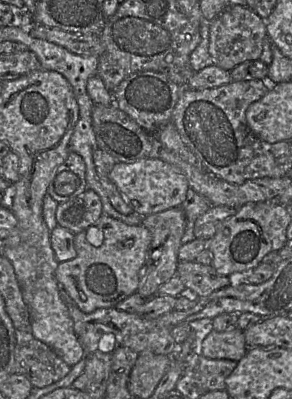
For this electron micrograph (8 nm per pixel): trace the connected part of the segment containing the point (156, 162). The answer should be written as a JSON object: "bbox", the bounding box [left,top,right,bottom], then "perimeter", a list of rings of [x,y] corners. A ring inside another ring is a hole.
{"bbox":[109,158,189,217],"perimeter":[[[157,158],[117,162],[110,171],[109,177],[133,211],[142,217],[180,207],[189,189],[188,180],[179,169]]]}

